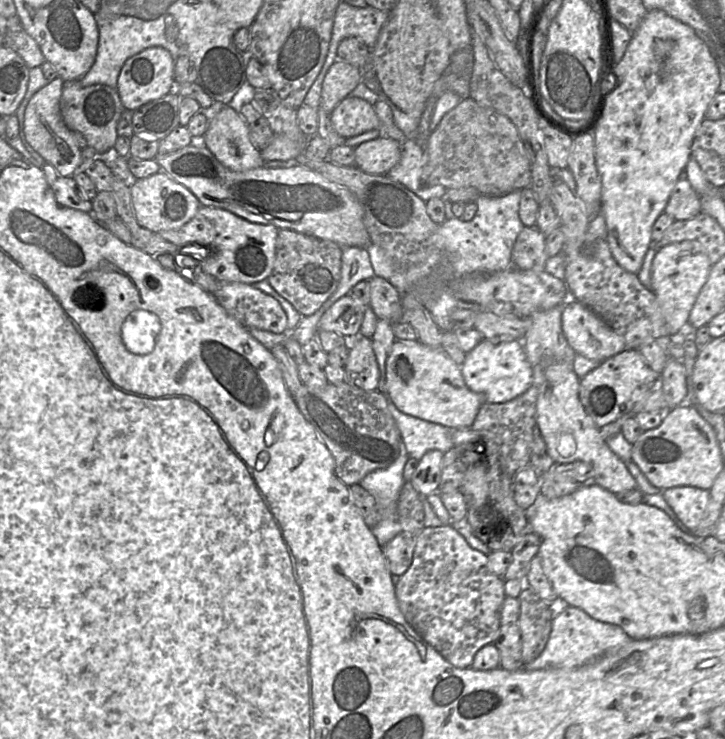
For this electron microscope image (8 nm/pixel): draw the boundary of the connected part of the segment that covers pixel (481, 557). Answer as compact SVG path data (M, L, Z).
M452 524L424 527L415 537L412 563L395 585L398 606L406 621L457 668L471 667L476 652L484 645L494 643L499 635L501 607L506 598L505 580L490 572L487 561L487 556L471 548Z

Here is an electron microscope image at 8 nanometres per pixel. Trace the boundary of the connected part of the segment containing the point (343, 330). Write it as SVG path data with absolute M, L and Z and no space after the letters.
M345 295L330 306L321 317L318 331L332 331L345 337L345 341L359 334L365 306L350 295Z

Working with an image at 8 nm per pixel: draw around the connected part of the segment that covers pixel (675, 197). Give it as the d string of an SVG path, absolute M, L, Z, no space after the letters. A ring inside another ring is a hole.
M678 180L663 213L674 220L688 220L702 212L700 195L688 180Z

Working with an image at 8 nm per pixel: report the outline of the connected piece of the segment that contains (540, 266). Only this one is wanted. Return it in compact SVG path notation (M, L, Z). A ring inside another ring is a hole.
M524 227L512 250L512 266L519 270L543 271L547 256L545 235L537 227Z

